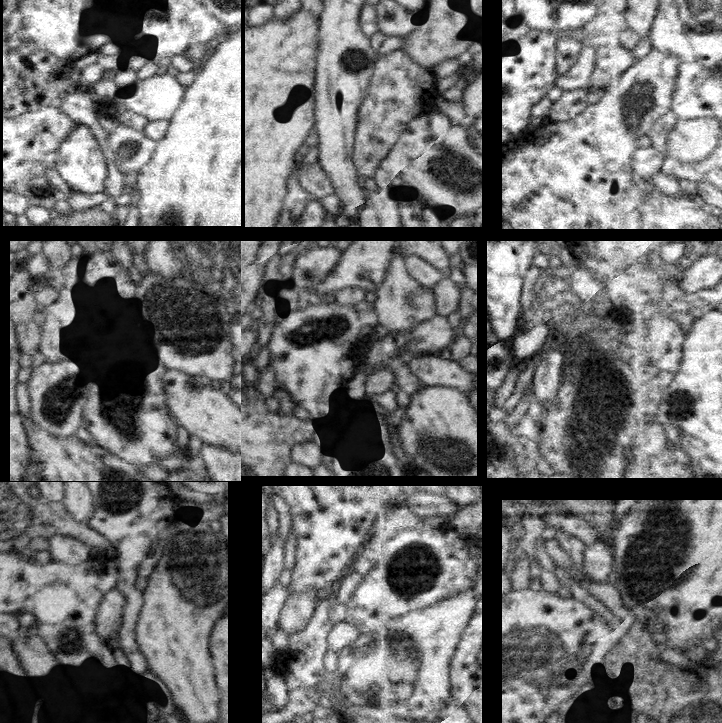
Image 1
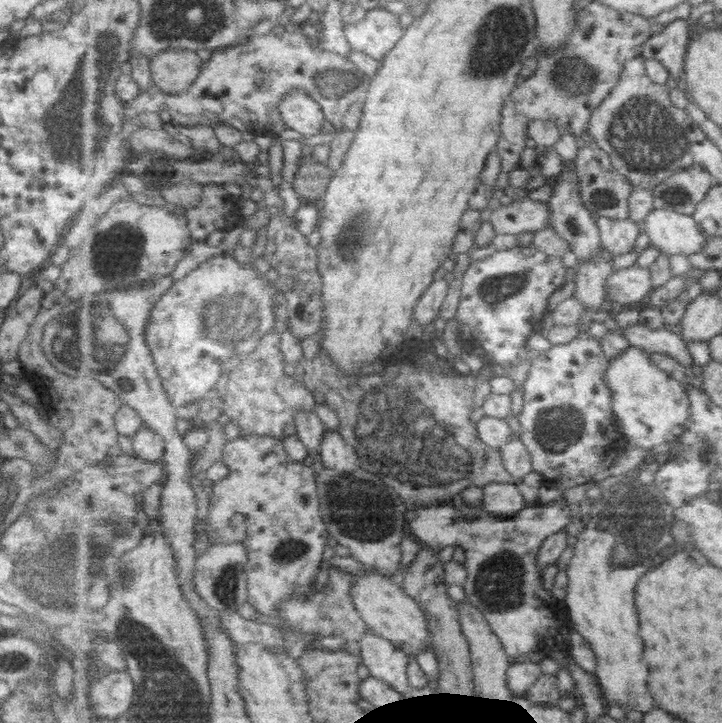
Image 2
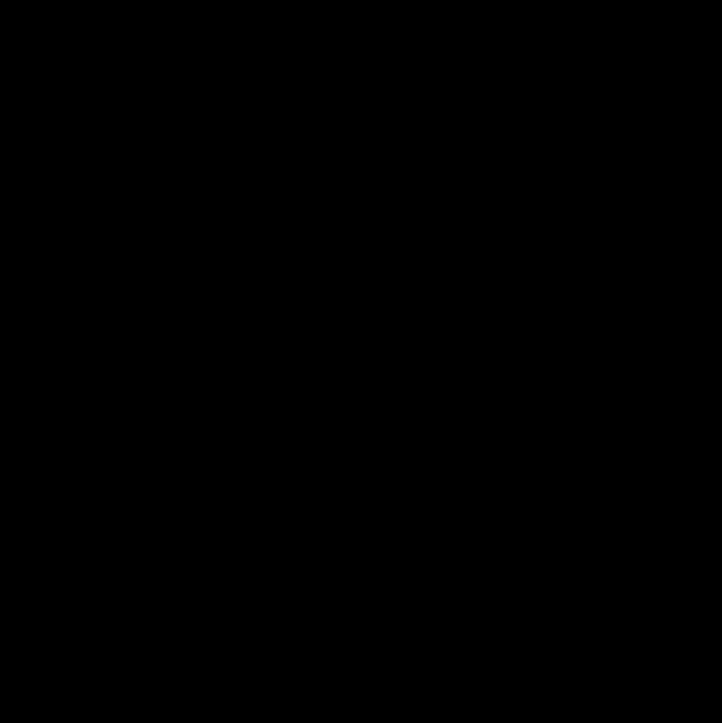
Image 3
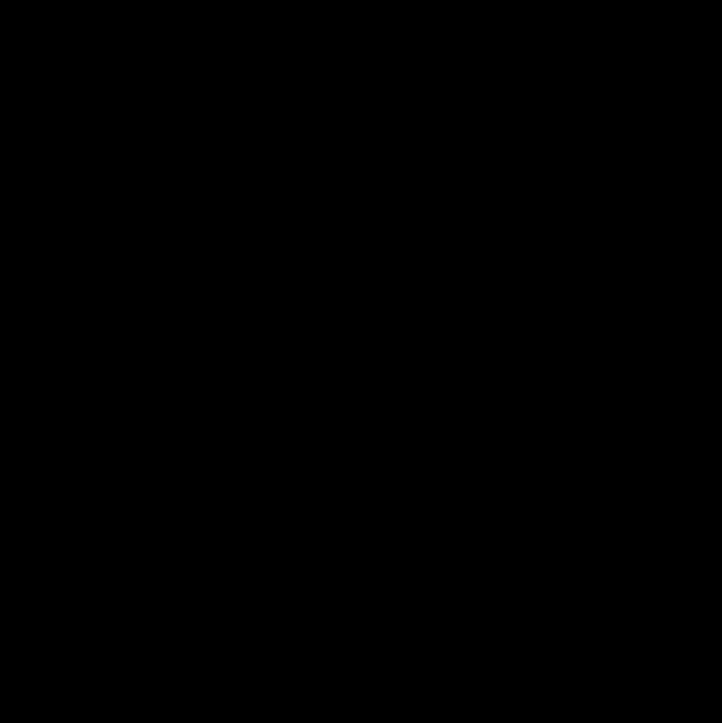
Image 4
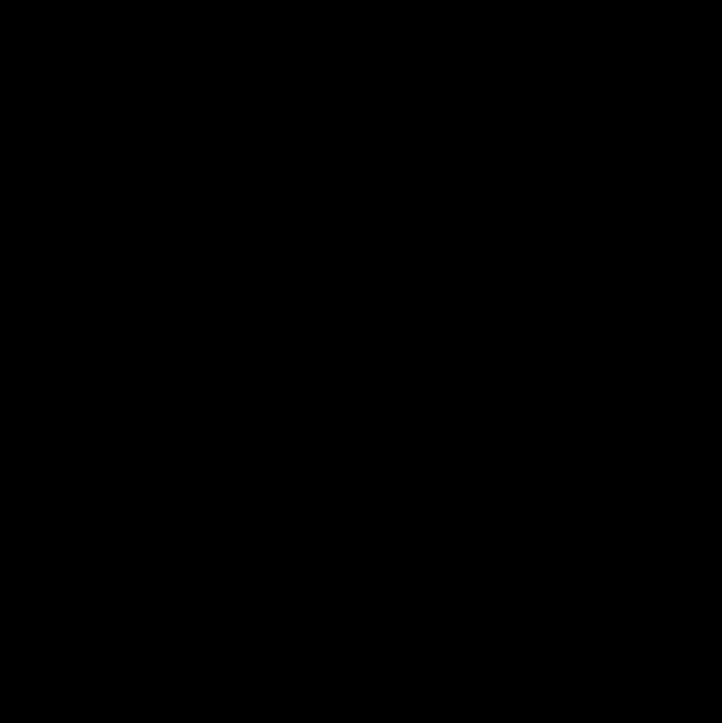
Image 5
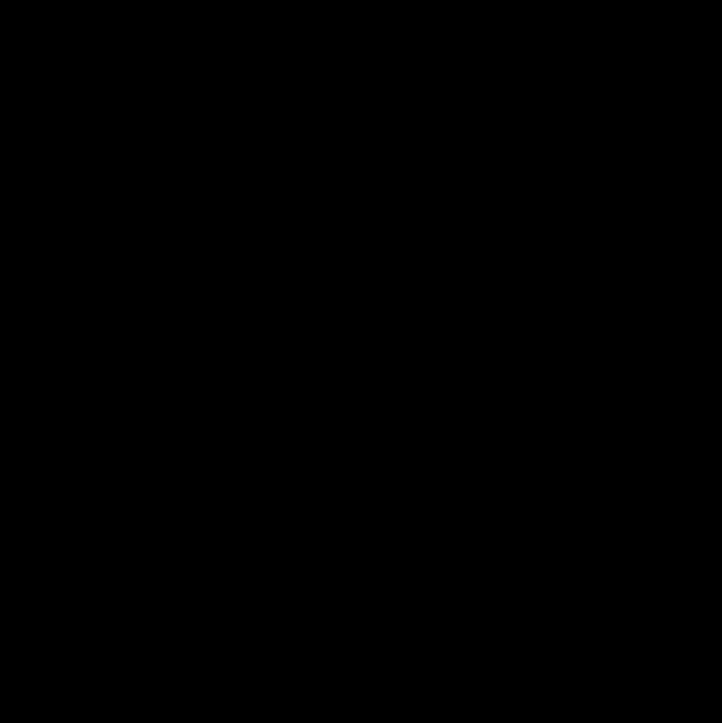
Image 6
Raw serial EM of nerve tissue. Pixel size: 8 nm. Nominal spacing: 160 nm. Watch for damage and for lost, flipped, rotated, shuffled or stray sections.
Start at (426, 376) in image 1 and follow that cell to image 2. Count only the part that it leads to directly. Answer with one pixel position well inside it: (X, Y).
(642, 338)

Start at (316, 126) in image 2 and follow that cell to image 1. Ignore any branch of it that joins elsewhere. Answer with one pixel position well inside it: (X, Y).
(80, 161)

